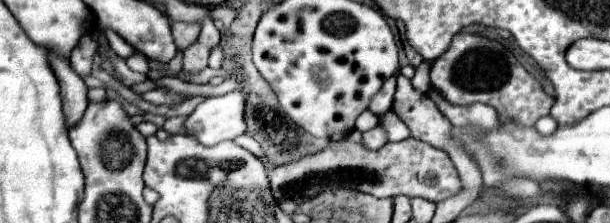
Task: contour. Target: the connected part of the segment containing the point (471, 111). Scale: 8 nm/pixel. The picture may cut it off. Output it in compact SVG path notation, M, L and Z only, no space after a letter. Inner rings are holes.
M430 89L428 97L438 105L441 113L451 122L452 125L458 127L473 126L478 127L480 131L486 132L492 127L498 127L498 113L494 111L494 107L490 105L468 105L468 107L460 107L453 105L447 99L444 99L436 89Z

